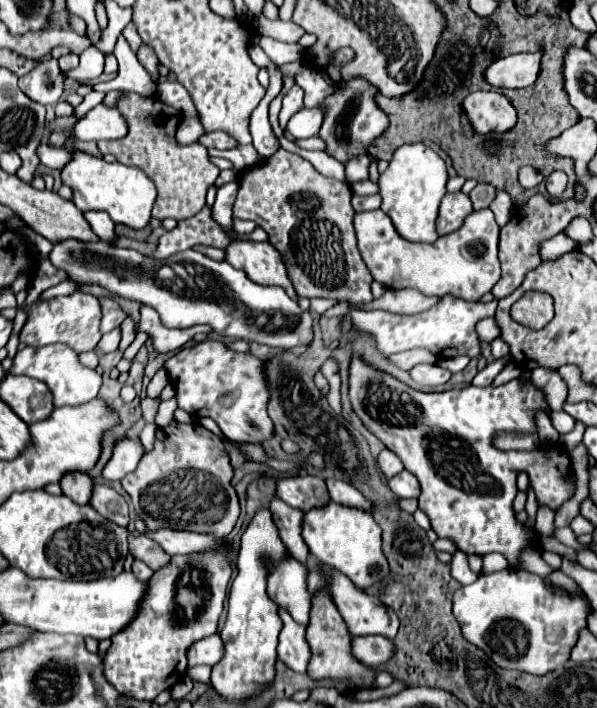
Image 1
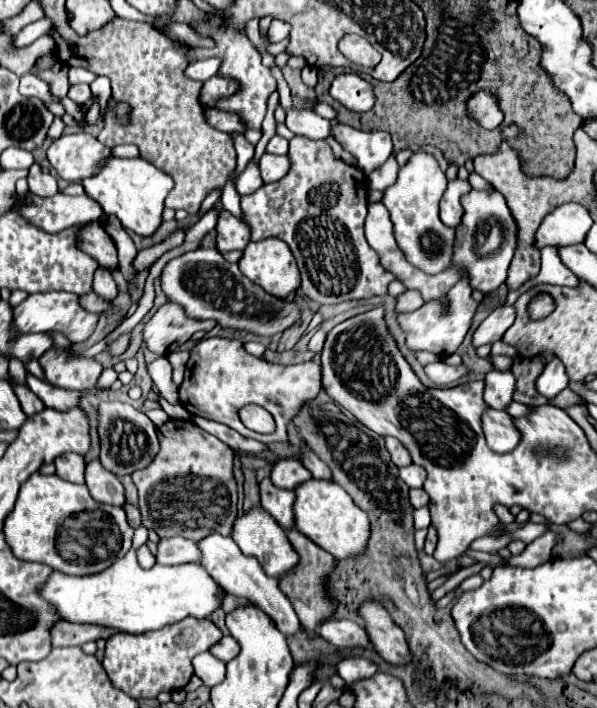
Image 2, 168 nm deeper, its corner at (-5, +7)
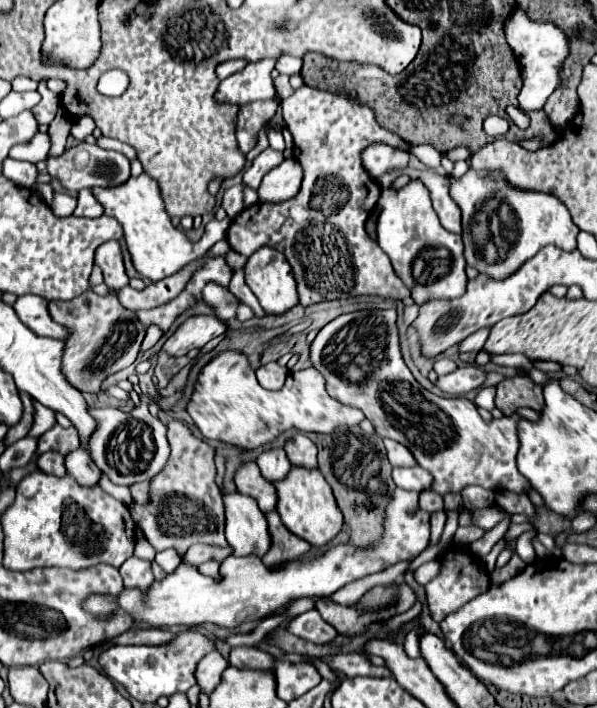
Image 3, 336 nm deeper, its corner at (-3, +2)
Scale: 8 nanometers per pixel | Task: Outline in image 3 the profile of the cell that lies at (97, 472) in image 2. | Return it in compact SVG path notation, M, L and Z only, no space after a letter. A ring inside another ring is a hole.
M77 449L65 457L65 467L67 473L79 481L79 485L97 485L101 477L101 469L91 461L89 451Z

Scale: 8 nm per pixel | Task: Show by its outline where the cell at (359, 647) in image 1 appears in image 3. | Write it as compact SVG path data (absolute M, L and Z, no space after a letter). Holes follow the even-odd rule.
M311 609L311 611L299 615L297 619L293 619L289 623L287 629L293 635L297 635L305 641L311 641L311 643L331 643L339 635L333 625L323 621L323 617L319 615L317 609Z

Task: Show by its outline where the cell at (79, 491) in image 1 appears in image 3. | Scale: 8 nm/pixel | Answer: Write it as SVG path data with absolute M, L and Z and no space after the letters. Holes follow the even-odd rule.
M43 453L37 459L37 465L43 473L55 475L55 477L65 477L67 475L67 467L65 467L65 457L61 453Z

